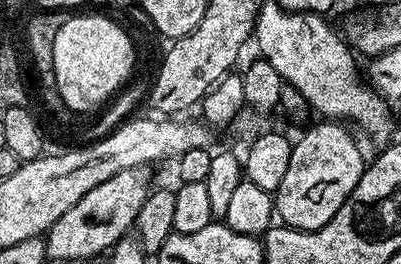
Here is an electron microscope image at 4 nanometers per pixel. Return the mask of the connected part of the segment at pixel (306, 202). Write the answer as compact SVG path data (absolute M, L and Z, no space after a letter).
M318 123L322 124L316 125L315 128L312 128L313 126L307 127L305 129L307 132L299 140L295 139L293 141L288 170L285 171L283 181L280 182L278 190L273 193L274 210L277 219L285 227L299 228L302 232L320 230L320 226L324 226L334 217L336 210L340 210L340 206L344 206L348 194L352 194L356 182L360 182L364 167L362 152L358 149L357 142L354 141L355 133L345 123Z

